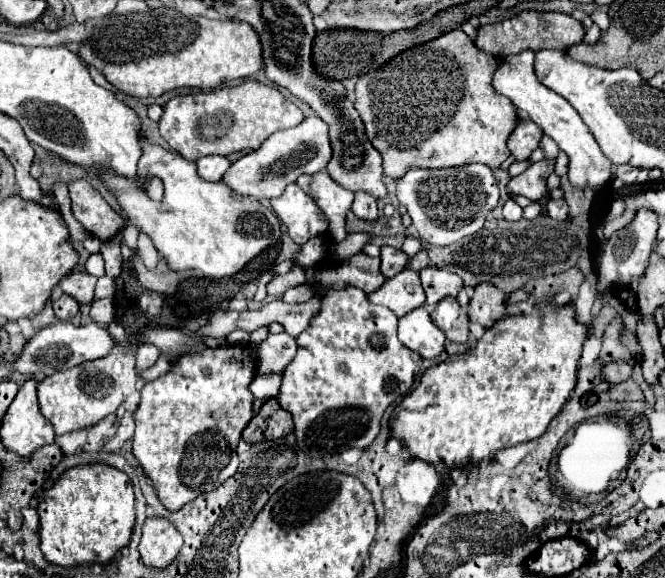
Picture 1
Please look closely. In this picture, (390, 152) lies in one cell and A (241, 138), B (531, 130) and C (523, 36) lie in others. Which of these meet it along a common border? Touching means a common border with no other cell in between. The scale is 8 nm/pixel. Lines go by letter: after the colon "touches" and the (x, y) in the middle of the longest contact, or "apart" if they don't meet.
A: apart
B: touches (509, 136)
C: touches (485, 51)

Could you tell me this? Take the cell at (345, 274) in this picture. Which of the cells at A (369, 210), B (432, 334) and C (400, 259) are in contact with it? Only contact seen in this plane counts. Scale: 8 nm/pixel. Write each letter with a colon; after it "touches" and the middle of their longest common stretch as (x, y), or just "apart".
A: apart
B: apart
C: touches (380, 268)

